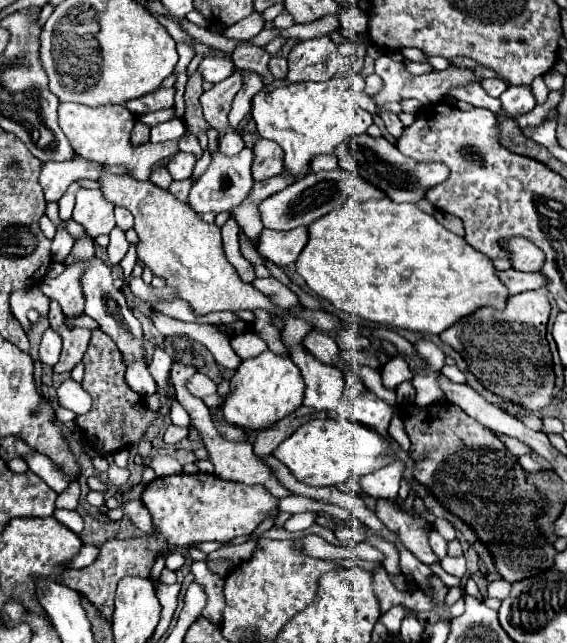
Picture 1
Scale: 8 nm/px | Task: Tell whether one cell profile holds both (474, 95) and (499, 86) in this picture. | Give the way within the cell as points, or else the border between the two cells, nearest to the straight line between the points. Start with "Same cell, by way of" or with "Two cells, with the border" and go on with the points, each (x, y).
Two cells, with the border (481, 83), (481, 87), (490, 96), (493, 96), (494, 98), (499, 98)

